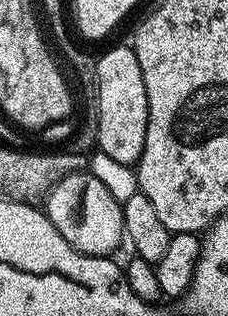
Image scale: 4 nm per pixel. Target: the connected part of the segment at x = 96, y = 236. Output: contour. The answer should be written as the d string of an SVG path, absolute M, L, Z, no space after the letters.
M76 171L65 175L46 196L47 218L57 227L57 231L79 253L105 257L114 254L114 249L124 244L123 208L105 183L90 171Z

